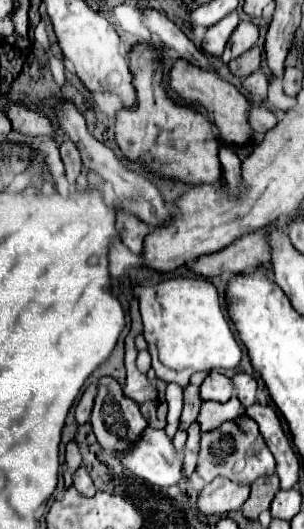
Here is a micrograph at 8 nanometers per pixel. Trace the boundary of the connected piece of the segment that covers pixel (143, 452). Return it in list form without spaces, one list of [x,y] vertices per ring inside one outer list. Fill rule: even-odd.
[[[143,429],[141,437],[123,453],[115,453],[133,475],[153,485],[175,485],[183,479],[183,455],[175,451],[171,439],[161,429]]]

